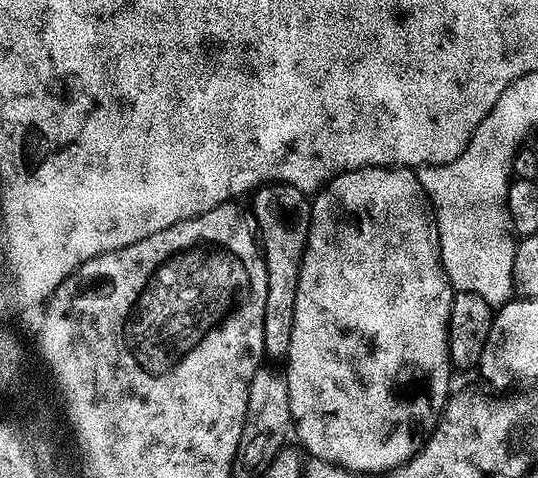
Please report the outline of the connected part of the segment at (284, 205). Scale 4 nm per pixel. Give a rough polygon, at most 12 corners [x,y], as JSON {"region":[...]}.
{"region":[[253,193],[252,224],[268,276],[263,353],[292,342],[296,286],[310,229],[307,193]]}

